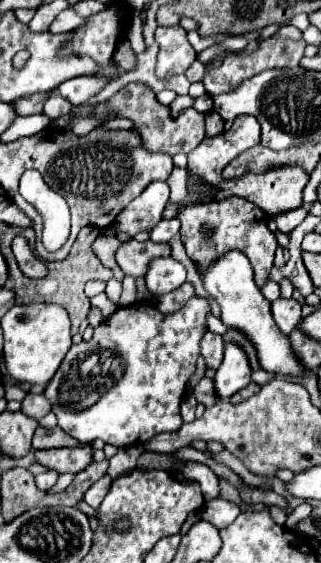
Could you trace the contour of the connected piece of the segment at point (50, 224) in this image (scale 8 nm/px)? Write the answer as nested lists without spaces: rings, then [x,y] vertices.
[[[25,171],[19,181],[19,193],[33,203],[43,217],[43,245],[47,251],[57,251],[69,237],[69,207],[63,195],[53,191],[41,173]]]

